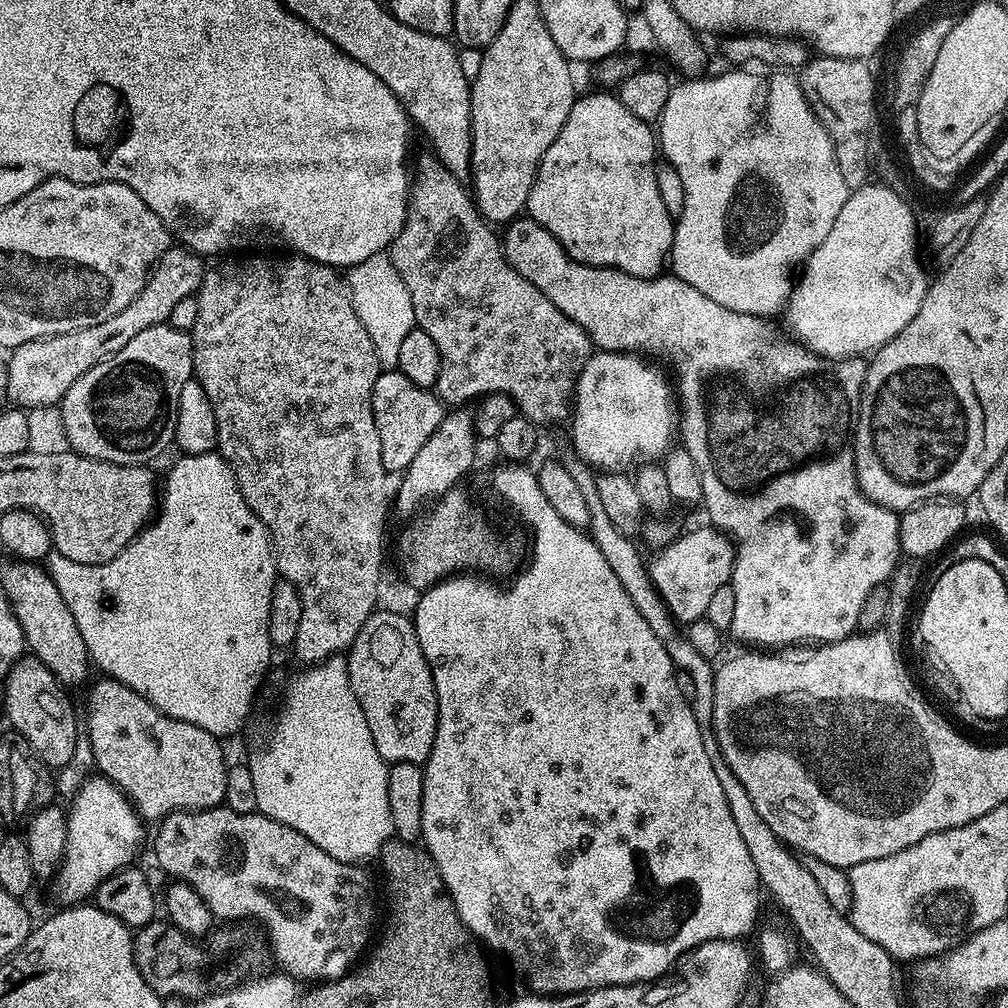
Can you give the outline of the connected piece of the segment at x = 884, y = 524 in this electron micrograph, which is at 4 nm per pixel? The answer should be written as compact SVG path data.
M517 218L507 225L502 232L504 257L512 263L512 268L526 278L535 288L540 290L558 306L567 318L573 319L586 332L597 349L606 352L631 352L633 354L649 354L661 352L672 360L680 360L676 364L676 380L678 385L678 436L682 446L694 458L694 466L698 466L698 474L702 474L702 508L708 511L711 527L719 528L727 534L736 546L736 557L732 563L732 579L734 590L734 622L730 636L741 640L744 646L759 646L764 650L780 650L783 644L800 644L803 640L816 640L820 644L833 644L836 640L845 640L857 631L856 623L868 604L868 595L876 587L887 585L892 578L900 551L900 516L895 511L878 502L868 499L868 495L860 491L860 483L856 477L854 454L850 450L850 441L856 427L856 413L860 410L860 392L864 389L864 373L866 364L860 358L845 358L835 361L836 368L831 372L829 361L816 355L799 342L780 344L772 348L772 332L764 328L765 317L742 314L734 310L726 310L726 306L718 306L718 302L710 302L706 294L698 294L694 286L682 282L674 274L661 274L651 280L626 274L617 268L595 268L589 264L578 262L568 256L568 251L542 227L537 220Z

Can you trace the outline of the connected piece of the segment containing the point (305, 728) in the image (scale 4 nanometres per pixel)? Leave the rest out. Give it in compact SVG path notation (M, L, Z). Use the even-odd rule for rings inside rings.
M343 655L332 656L329 660L323 660L321 664L311 665L300 671L304 672L298 673L293 678L292 685L288 688L288 697L285 698L284 705L281 706L280 713L276 716L276 725L273 726L268 741L261 748L254 749L252 757L246 760L246 765L253 774L257 799L256 811L306 834L306 838L310 838L310 842L314 842L318 850L326 850L330 858L338 858L347 864L364 862L367 856L375 857L383 844L393 839L394 836L390 818L390 798L386 798L389 765L385 764L383 758L378 754L378 746L374 746L370 726L366 726L366 714L362 714L362 706L358 706L358 698L354 698L354 690L350 686L347 659Z

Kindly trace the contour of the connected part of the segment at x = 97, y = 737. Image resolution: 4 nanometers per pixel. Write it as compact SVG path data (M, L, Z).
M100 678L88 692L88 744L92 747L95 771L116 784L128 795L140 819L159 822L172 812L201 812L204 808L219 808L225 803L229 761L224 761L224 748L219 739L202 726L170 718L158 711L142 694L130 690L117 680Z

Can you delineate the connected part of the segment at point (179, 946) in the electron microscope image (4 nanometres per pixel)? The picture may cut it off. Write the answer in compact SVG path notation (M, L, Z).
M154 919L146 927L135 929L132 937L134 962L146 986L150 986L150 990L154 990L161 998L181 996L184 1000L195 1002L211 992L231 990L247 981L256 974L251 972L258 971L270 960L270 948L265 933L259 927L233 928L236 928L233 932L224 932L221 936L209 935L206 940L208 945L204 945L204 942L168 923L167 919Z

